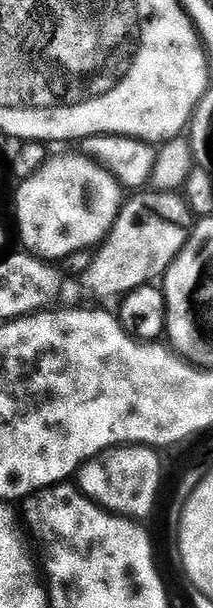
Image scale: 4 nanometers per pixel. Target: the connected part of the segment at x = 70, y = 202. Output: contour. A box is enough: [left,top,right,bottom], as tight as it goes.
[16,153,122,260]

